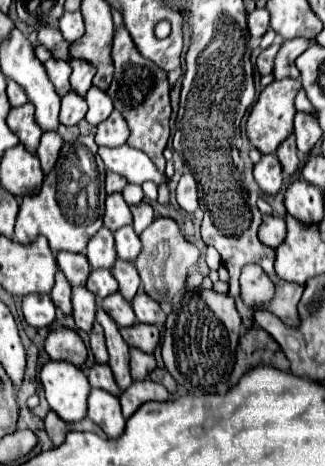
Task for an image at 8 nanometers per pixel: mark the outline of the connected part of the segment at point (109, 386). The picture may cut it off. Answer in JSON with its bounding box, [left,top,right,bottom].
[87,363,119,395]

